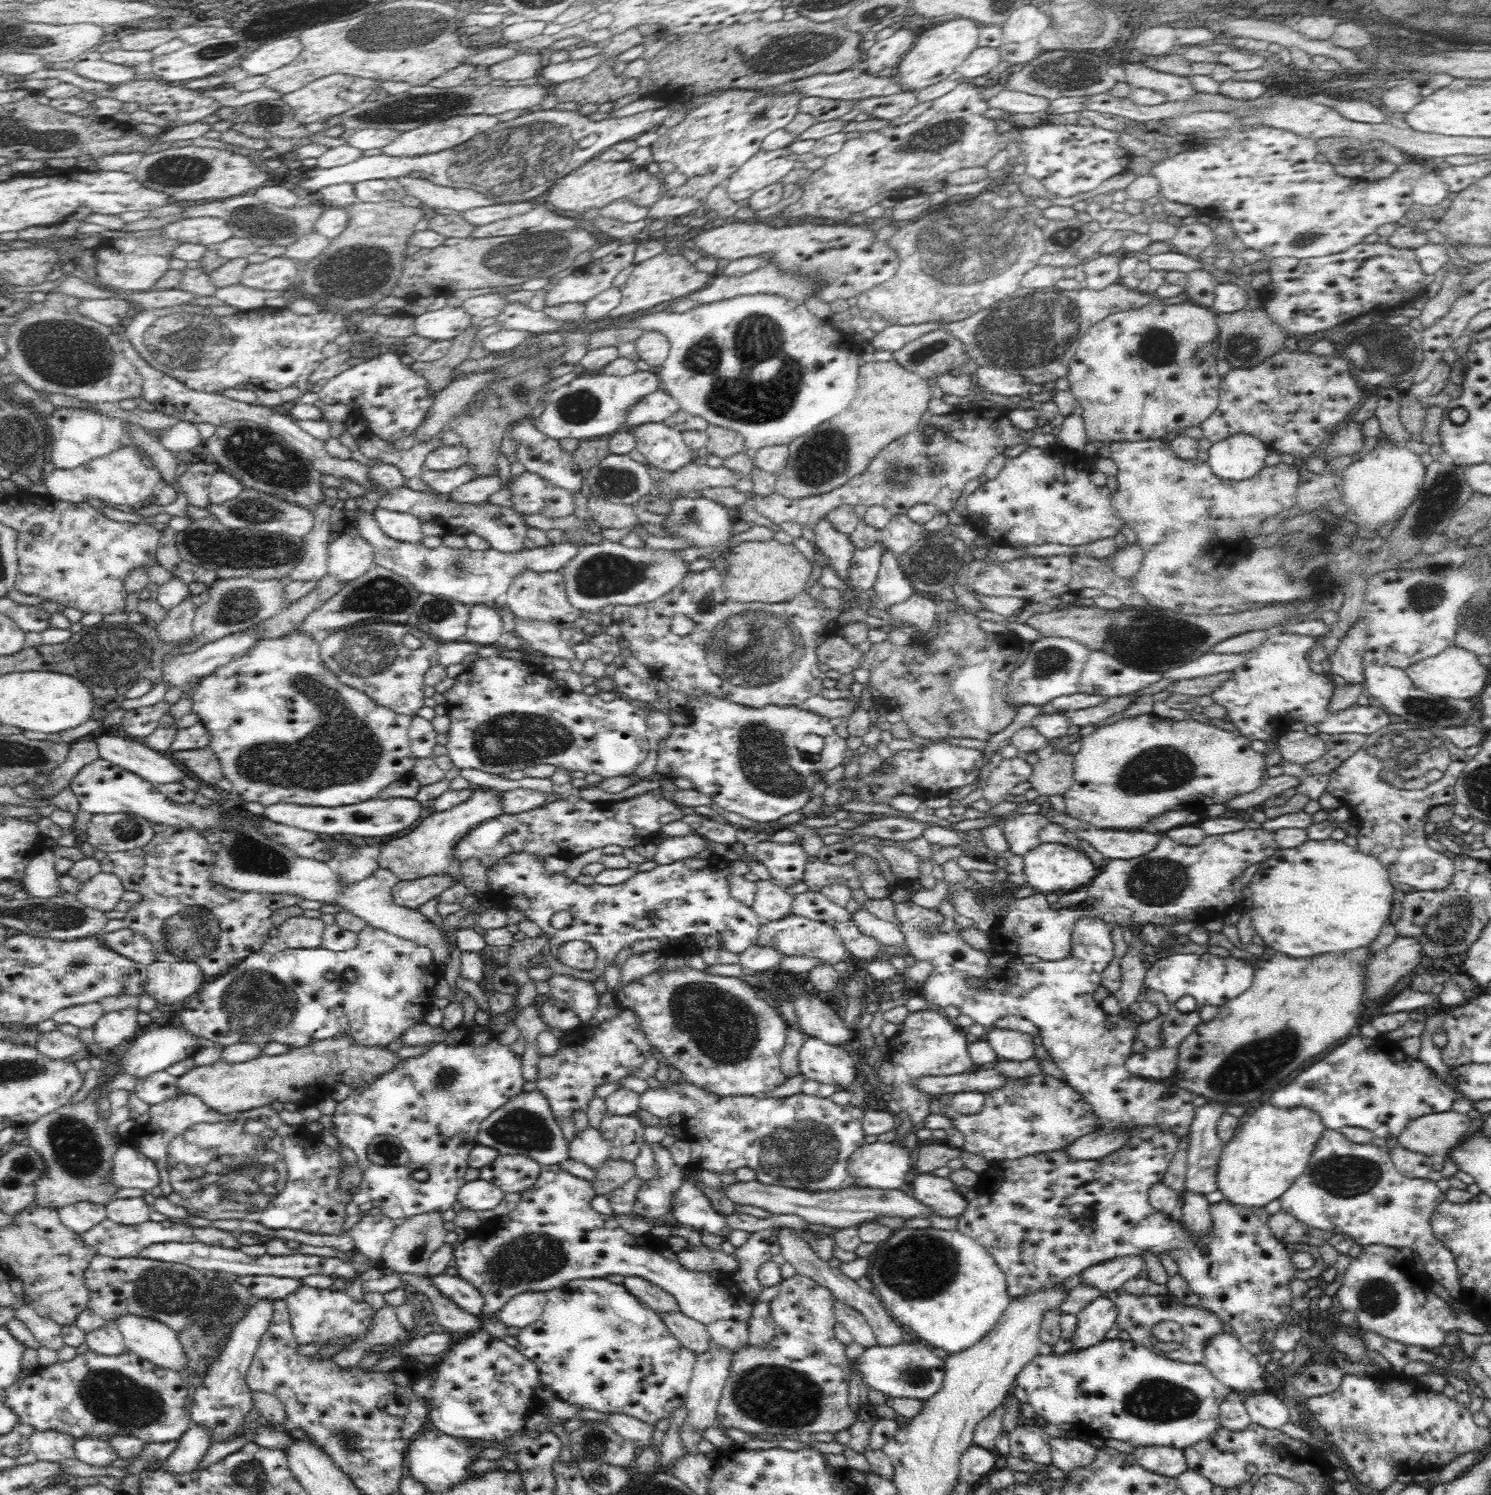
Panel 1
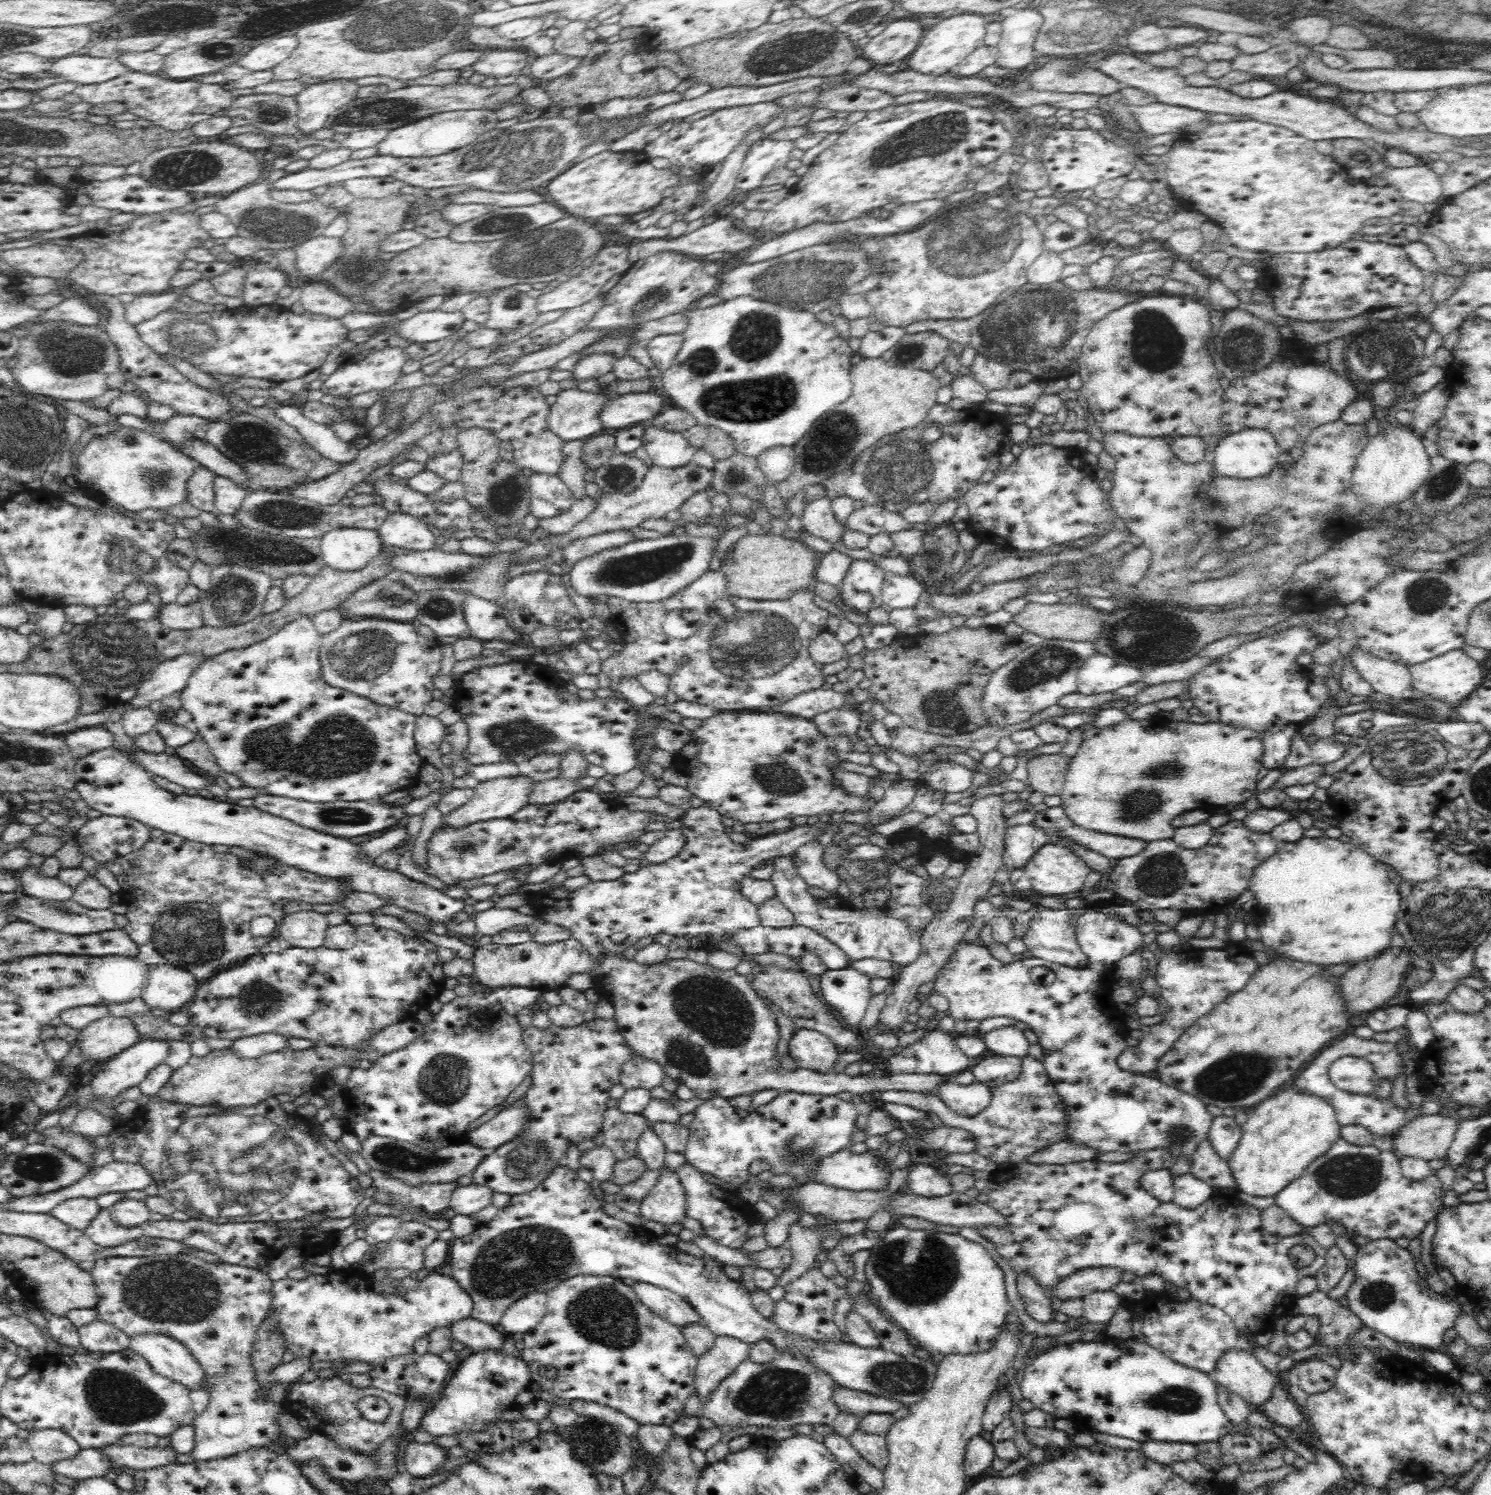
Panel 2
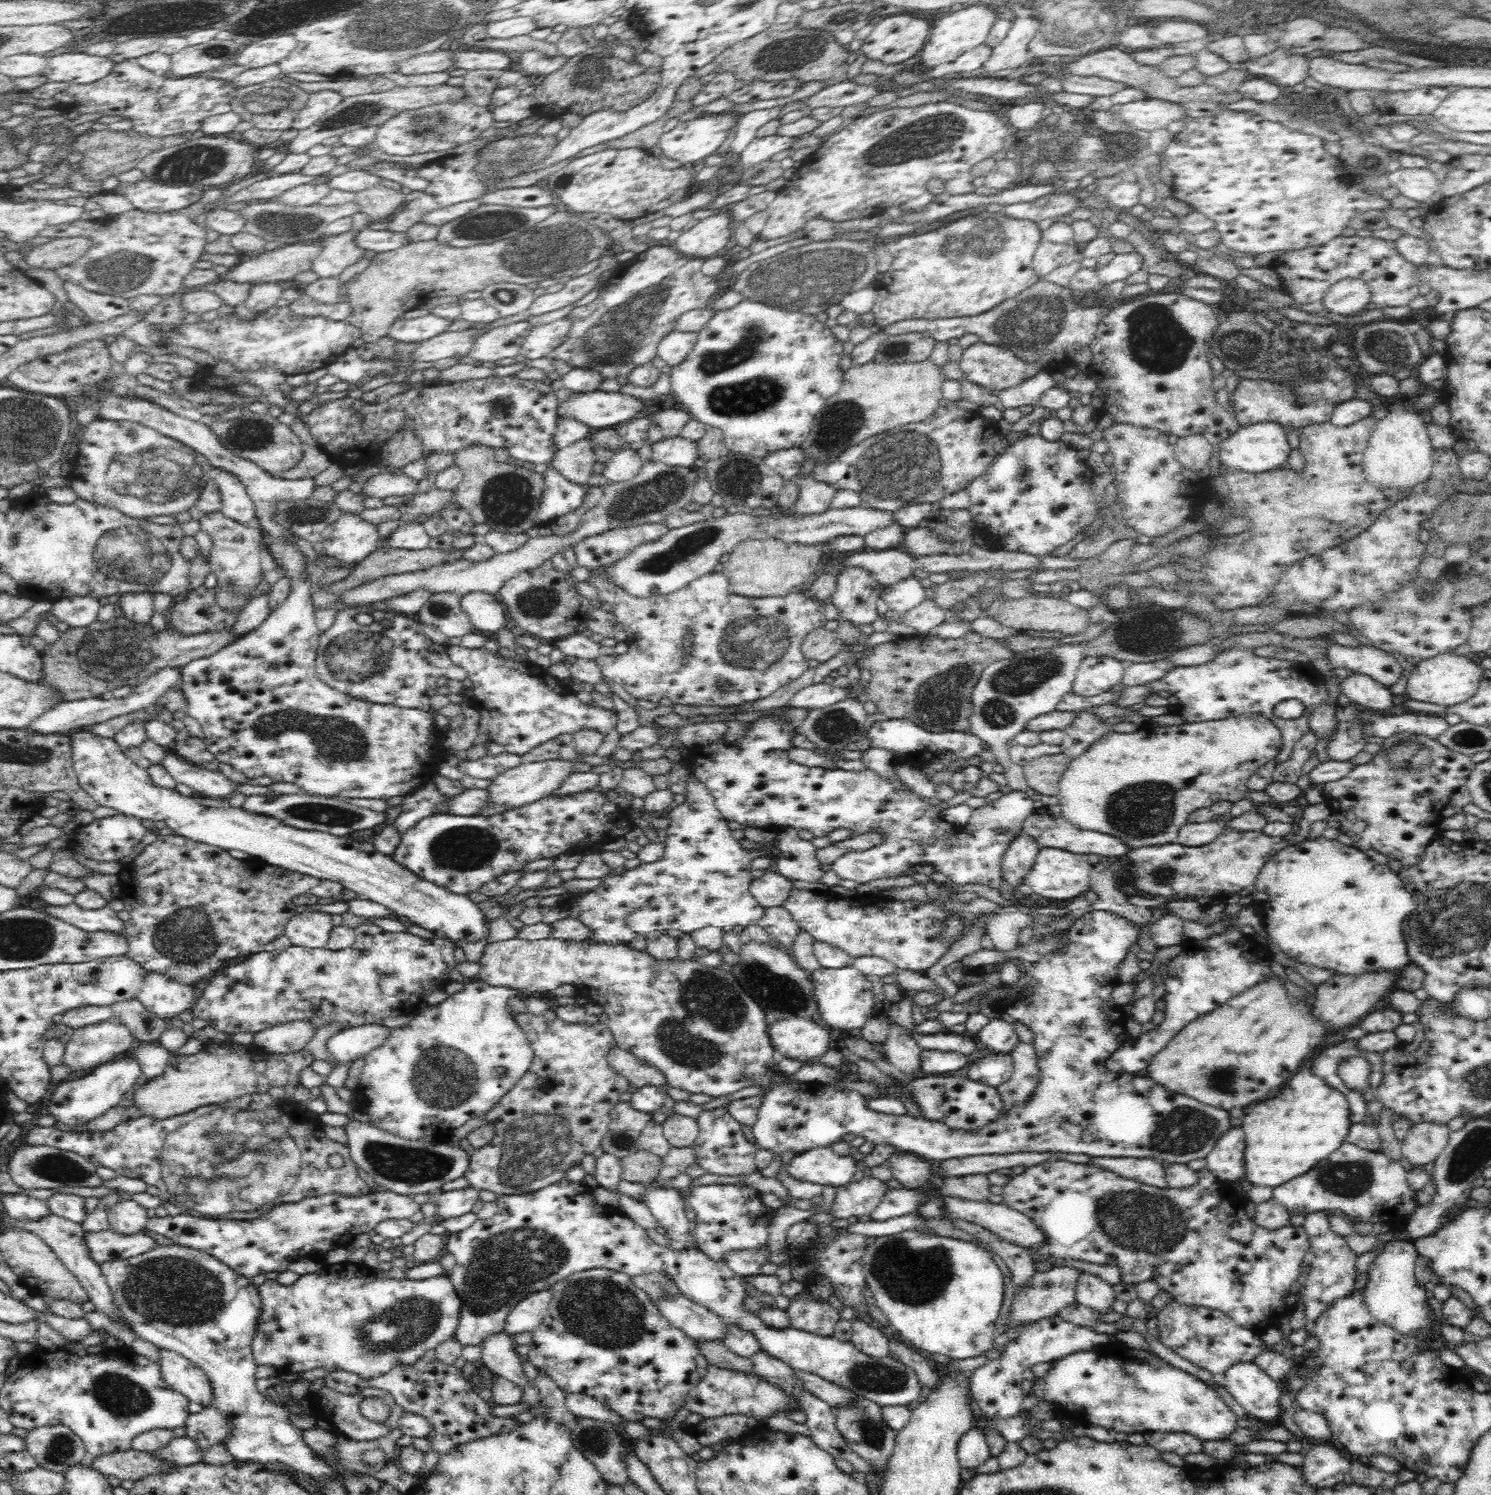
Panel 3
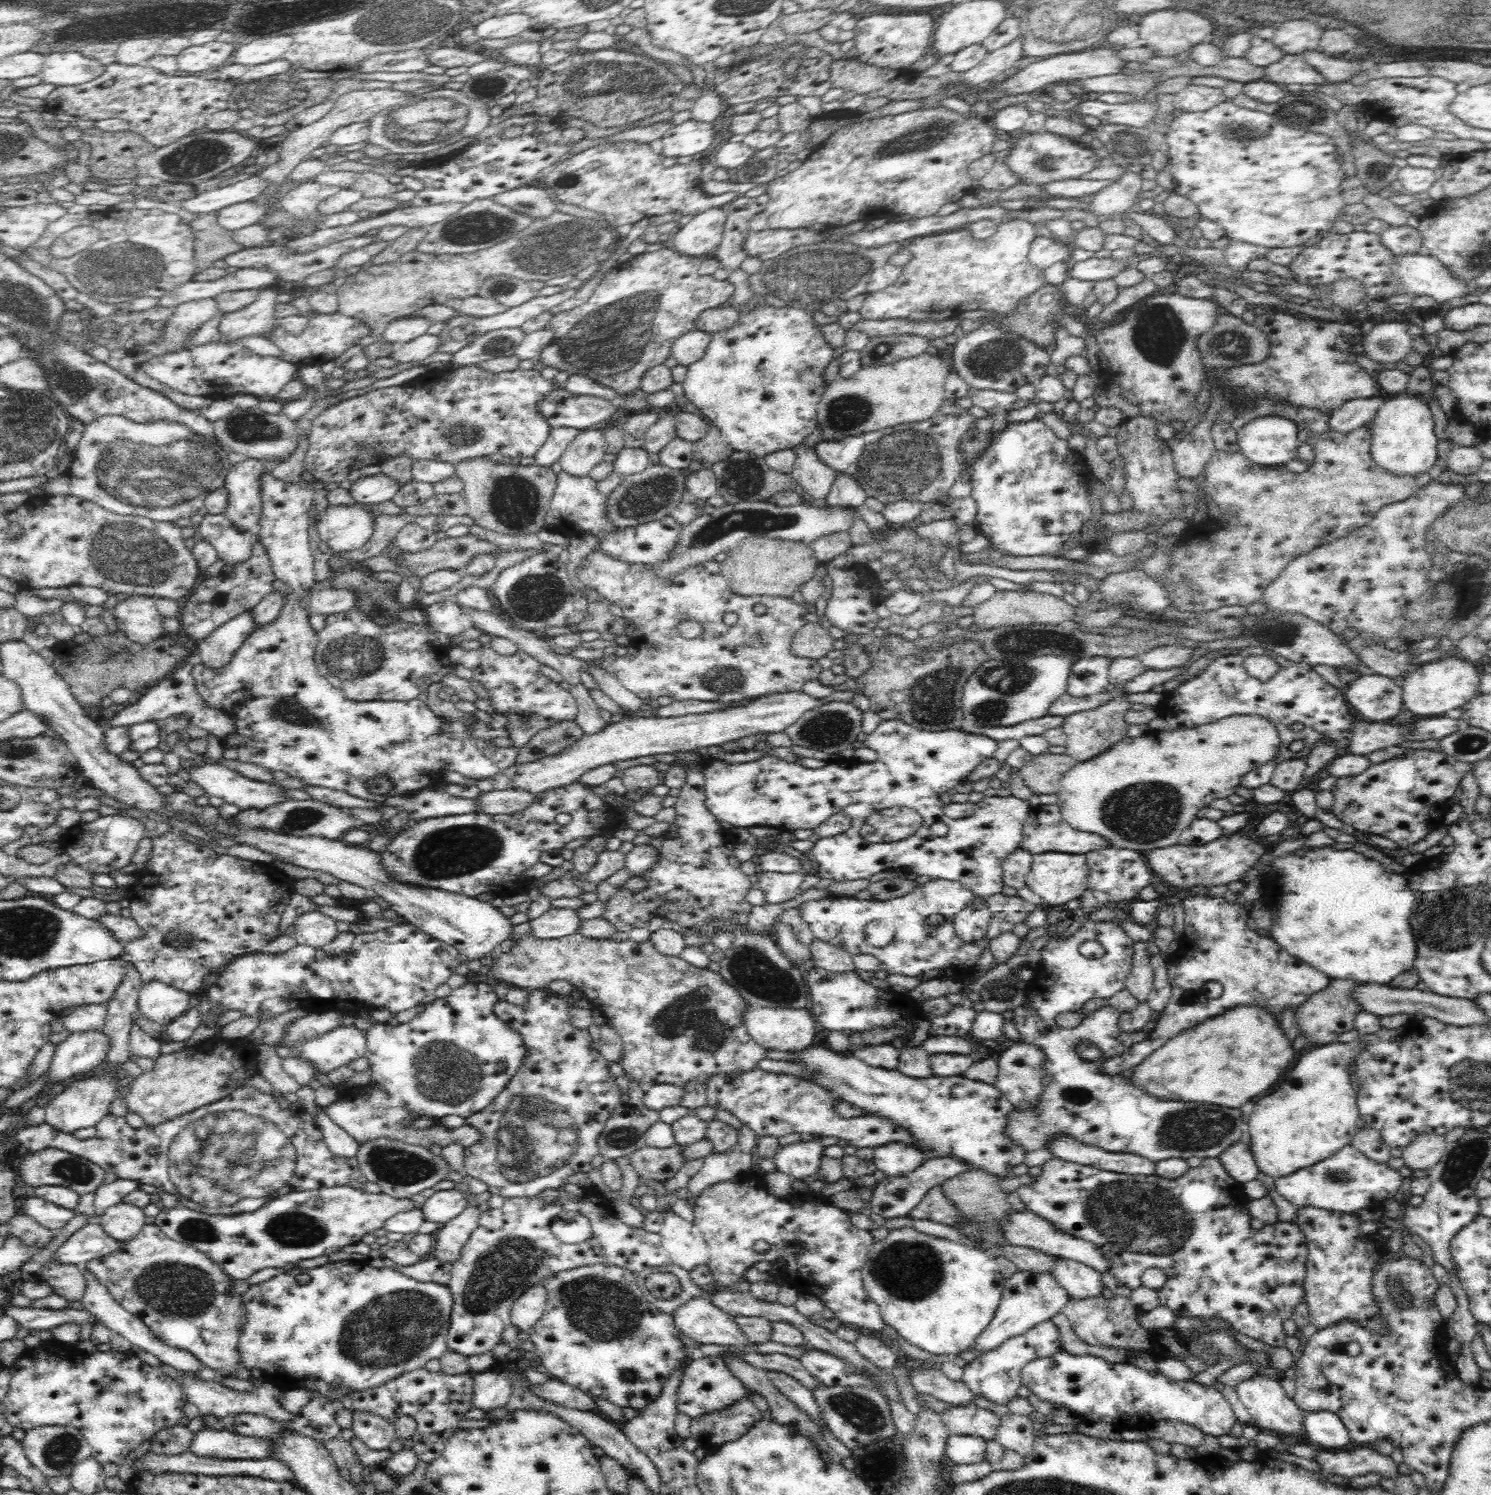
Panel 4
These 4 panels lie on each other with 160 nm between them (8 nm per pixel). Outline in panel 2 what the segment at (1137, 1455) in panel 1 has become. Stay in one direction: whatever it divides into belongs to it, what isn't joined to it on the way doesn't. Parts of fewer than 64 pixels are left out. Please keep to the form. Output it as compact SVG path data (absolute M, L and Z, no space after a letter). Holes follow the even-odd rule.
M1148 1440L1148 1442L1141 1444L1139 1450L1146 1459L1164 1466L1172 1466L1178 1461L1196 1461L1196 1445L1188 1443L1166 1443Z

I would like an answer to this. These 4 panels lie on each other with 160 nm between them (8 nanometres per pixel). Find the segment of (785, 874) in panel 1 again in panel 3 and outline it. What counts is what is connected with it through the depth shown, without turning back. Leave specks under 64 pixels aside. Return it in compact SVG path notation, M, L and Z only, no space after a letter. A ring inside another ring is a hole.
M793 888L790 890L788 894L788 898L782 902L782 906L786 908L786 910L790 911L790 914L793 916L793 919L798 923L798 926L801 928L802 931L806 931L810 936L813 936L815 940L820 940L822 942L832 944L834 946L837 946L841 951L844 951L848 953L852 958L858 958L861 956L878 956L885 958L886 960L889 960L892 962L892 964L896 965L896 968L906 968L906 970L914 970L914 972L924 972L930 968L930 966L934 966L938 960L940 960L940 956L944 954L949 948L942 943L942 939L938 937L938 930L940 930L940 924L942 924L942 920L944 918L948 918L948 913L943 912L942 909L940 909L940 906L946 902L946 898L950 898L950 893L946 892L946 889L941 889L942 892L944 892L944 900L932 900L929 899L928 902L918 902L914 899L909 899L905 901L898 901L895 899L889 899L888 905L886 904L878 904L878 906L874 906L873 903L868 902L866 900L860 901L855 900L854 898L836 898L832 897L831 895L827 893L819 893L819 892L813 892L813 891L807 891L804 889L799 888Z

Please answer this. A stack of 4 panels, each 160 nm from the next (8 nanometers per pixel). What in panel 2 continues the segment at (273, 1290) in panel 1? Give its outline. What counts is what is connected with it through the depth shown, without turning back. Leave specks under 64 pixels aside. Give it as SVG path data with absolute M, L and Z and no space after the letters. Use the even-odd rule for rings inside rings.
M184 1254L143 1257L97 1255L90 1273L98 1297L94 1308L98 1320L116 1325L130 1338L144 1332L162 1332L166 1336L171 1336L182 1342L203 1368L211 1388L211 1403L192 1422L194 1436L192 1450L188 1452L192 1461L200 1463L232 1456L254 1446L266 1446L268 1442L280 1438L276 1416L286 1407L283 1404L262 1401L256 1395L258 1380L254 1379L250 1361L250 1350L256 1338L256 1330L271 1310L273 1281L266 1270L224 1262L210 1264L198 1257Z

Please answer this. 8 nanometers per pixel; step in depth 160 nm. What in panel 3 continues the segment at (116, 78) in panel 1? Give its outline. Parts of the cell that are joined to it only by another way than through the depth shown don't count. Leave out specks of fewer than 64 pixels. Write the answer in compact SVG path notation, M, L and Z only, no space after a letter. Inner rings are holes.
M70 52L48 58L43 74L52 82L88 85L108 76L114 69L114 64L109 58L90 56L84 52Z

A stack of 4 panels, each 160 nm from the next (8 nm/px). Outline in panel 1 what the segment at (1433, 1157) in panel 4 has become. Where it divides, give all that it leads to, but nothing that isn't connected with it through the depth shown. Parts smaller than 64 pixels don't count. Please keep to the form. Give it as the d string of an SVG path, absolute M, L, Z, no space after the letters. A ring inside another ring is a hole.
M1454 1110L1420 1116L1402 1130L1398 1143L1412 1152L1440 1156L1467 1134L1471 1120L1468 1114Z

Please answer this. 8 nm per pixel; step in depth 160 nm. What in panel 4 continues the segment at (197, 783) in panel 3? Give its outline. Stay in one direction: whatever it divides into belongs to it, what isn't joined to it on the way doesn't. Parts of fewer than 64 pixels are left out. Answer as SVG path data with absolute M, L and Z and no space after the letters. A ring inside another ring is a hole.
M209 763L200 767L192 766L186 773L204 790L204 796L219 797L224 803L239 806L240 810L262 810L287 800L278 786L245 778L226 766Z

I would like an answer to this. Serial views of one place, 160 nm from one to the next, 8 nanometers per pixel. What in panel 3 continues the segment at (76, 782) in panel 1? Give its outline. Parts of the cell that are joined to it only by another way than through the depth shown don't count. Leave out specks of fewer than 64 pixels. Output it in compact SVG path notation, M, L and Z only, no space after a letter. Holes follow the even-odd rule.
M85 729L70 733L73 752L73 769L77 774L78 784L90 795L97 806L108 806L121 815L133 816L138 820L151 820L166 826L174 834L183 836L194 842L206 843L213 847L226 850L242 850L253 858L261 859L276 867L282 867L289 871L310 875L317 879L331 880L340 883L346 890L355 892L360 898L366 898L377 902L393 910L395 914L406 916L413 924L422 926L438 937L449 940L464 940L464 942L476 942L480 938L487 938L488 924L485 916L478 909L478 903L474 903L466 895L450 892L447 888L428 882L420 878L416 873L410 872L394 859L378 852L376 847L366 842L350 842L350 838L332 836L327 832L308 832L290 828L274 816L266 816L256 812L248 812L243 808L234 808L226 801L220 799L208 799L200 794L183 796L175 790L161 788L151 779L148 771L138 767L120 748L114 739L100 738Z

